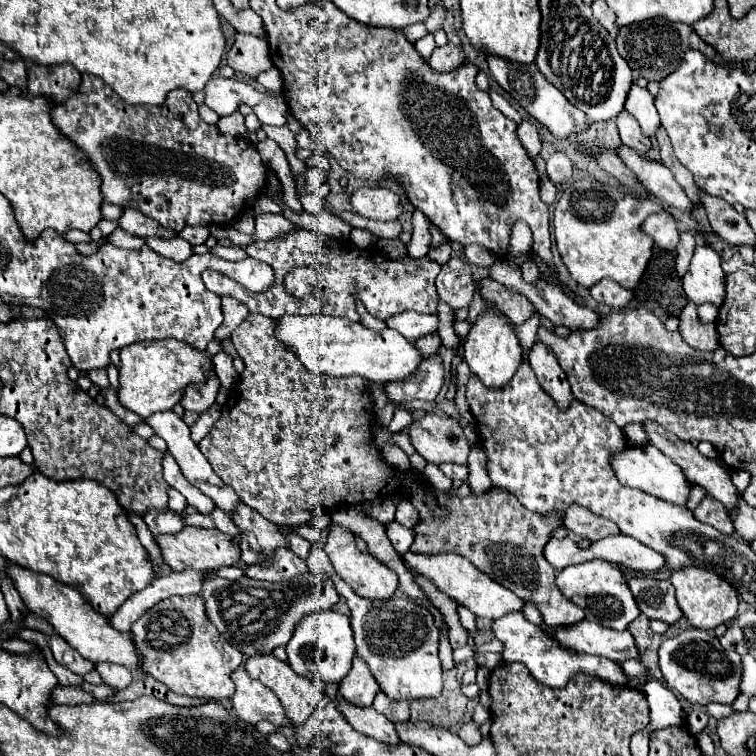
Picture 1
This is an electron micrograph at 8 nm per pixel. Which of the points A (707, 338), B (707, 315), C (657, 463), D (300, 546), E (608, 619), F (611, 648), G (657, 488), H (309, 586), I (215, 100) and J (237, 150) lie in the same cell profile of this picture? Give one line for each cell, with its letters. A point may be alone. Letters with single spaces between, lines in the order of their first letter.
A
B
C G
D
E
F
H
I
J

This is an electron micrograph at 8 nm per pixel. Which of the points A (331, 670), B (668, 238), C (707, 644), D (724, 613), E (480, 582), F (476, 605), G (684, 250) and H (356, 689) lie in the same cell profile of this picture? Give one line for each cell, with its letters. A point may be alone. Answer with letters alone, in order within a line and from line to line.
A
B
C
D
E F
G
H

